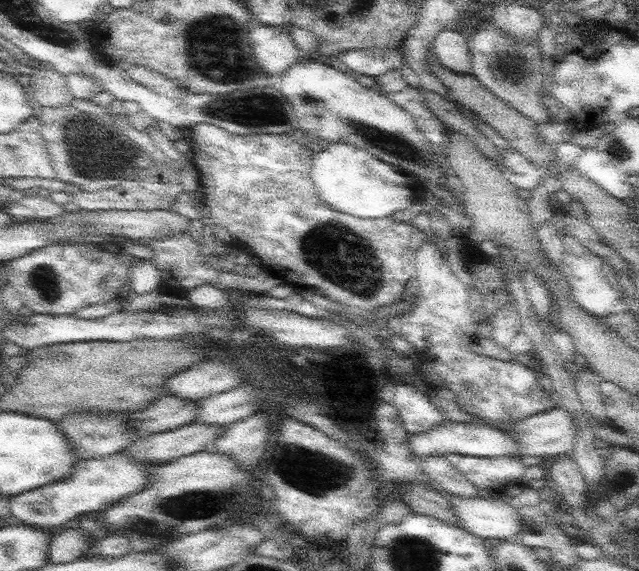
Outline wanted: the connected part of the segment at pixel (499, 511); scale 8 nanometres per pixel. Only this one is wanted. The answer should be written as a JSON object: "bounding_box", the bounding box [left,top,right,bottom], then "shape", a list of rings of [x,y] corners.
{"bounding_box":[450,496,523,541],"shape":[[[450,496],[453,514],[461,522],[461,528],[480,538],[499,539],[501,541],[516,539],[523,529],[523,516],[501,499],[485,497],[459,498]]]}

